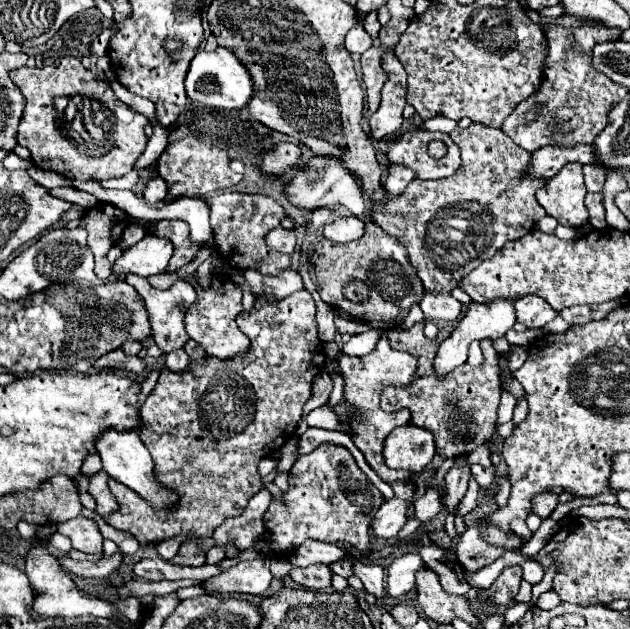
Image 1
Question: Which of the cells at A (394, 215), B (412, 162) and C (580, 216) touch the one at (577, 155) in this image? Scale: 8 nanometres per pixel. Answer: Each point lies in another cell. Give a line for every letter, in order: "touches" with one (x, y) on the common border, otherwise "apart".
A: touches (526, 170)
B: apart
C: touches (564, 165)

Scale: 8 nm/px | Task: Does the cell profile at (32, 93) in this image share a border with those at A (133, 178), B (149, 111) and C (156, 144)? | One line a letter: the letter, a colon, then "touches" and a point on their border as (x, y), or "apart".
A: touches (117, 177)
B: touches (126, 103)
C: touches (141, 154)

